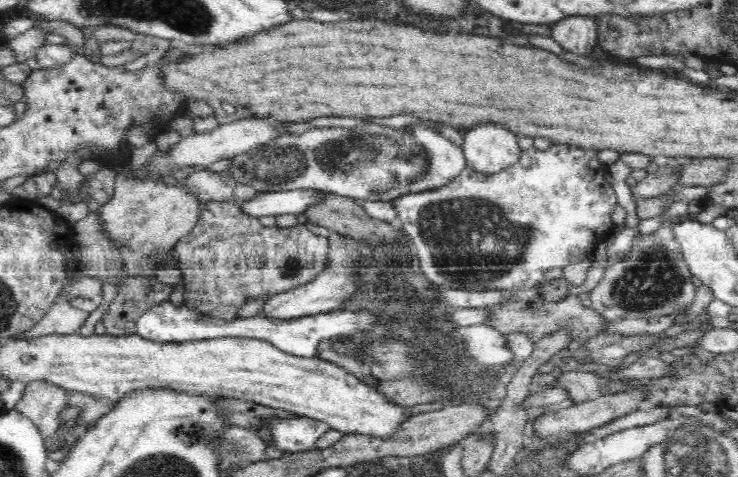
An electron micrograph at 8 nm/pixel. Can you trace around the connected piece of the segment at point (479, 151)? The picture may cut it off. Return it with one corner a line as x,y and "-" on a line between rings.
478,124
464,132
462,145
466,162
478,172
496,174
522,156
518,136
506,125

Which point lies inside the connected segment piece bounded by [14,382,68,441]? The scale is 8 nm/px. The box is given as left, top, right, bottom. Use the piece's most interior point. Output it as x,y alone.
41,402

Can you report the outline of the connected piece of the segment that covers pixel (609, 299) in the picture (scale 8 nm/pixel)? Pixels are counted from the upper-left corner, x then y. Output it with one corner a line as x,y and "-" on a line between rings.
666,221
654,232
640,233
632,246
628,252
618,256
617,262
614,260
613,265
606,266
601,281
588,294
592,308
616,323
625,319
676,314
684,304
693,303
694,274
684,259
674,224

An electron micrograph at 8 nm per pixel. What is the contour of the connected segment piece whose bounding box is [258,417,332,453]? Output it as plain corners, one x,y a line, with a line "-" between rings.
308,417
290,422
273,422
273,428
258,434
273,433
274,444
284,453
293,453
314,447
319,438
330,432
331,427
324,421
317,421

